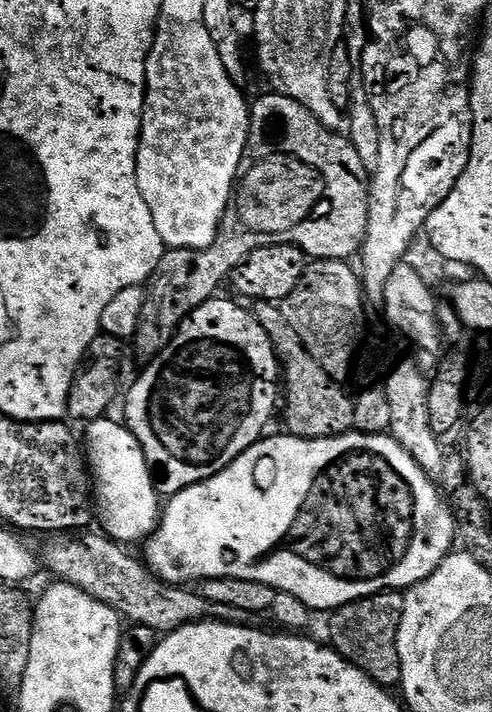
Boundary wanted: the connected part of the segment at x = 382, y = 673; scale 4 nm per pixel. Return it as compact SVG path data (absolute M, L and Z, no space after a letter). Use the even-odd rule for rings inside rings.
M389 590L380 592L377 596L366 596L362 600L356 600L347 604L344 608L337 608L331 613L332 621L328 624L328 636L331 647L340 655L346 657L358 670L362 670L376 684L389 690L395 689L402 678L402 662L398 658L398 642L396 635L400 629L400 615L404 609L404 597L399 591Z

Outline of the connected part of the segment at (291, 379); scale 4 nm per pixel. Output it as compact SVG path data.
M260 302L255 305L256 321L272 339L276 359L282 369L283 383L288 383L288 393L282 396L282 412L288 419L287 435L303 440L317 440L327 436L338 436L354 429L354 400L343 392L341 385L306 350L294 329L286 323L275 303Z

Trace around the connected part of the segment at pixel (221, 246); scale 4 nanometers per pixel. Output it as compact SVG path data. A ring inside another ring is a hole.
M269 92L255 100L249 107L249 124L246 150L243 151L242 162L239 163L238 174L232 183L231 196L228 199L226 210L220 220L218 234L215 236L214 242L200 251L195 251L196 256L200 256L200 260L196 260L196 264L200 264L200 268L196 268L196 272L200 272L200 276L196 276L196 272L192 272L192 284L196 284L196 288L204 288L204 284L212 284L212 287L219 291L223 285L223 281L231 275L235 269L247 255L254 250L265 248L270 245L294 245L300 248L305 257L312 260L347 260L353 259L364 245L366 226L369 224L369 188L370 170L363 165L362 158L358 155L358 150L354 149L352 141L347 135L339 131L326 128L318 122L314 114L310 110L306 110L300 102L295 102L292 98L277 92Z

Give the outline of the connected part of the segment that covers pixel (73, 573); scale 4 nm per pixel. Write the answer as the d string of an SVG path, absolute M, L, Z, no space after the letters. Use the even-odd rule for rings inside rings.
M64 534L52 538L42 552L42 564L53 572L57 581L78 586L90 598L110 606L125 621L150 626L158 634L173 632L184 624L196 624L200 620L217 620L227 624L251 625L254 614L250 610L238 610L238 606L226 606L202 598L188 586L168 584L153 575L143 559L131 556L127 547L103 534Z

